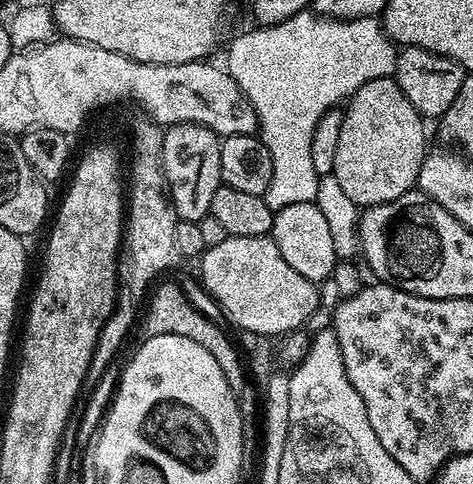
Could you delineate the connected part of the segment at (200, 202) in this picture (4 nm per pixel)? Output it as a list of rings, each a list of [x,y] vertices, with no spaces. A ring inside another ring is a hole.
[[[183,123],[170,125],[164,129],[162,143],[162,167],[164,179],[168,183],[168,195],[176,216],[182,221],[199,222],[210,214],[210,203],[214,203],[214,191],[222,184],[221,138],[201,125]]]

